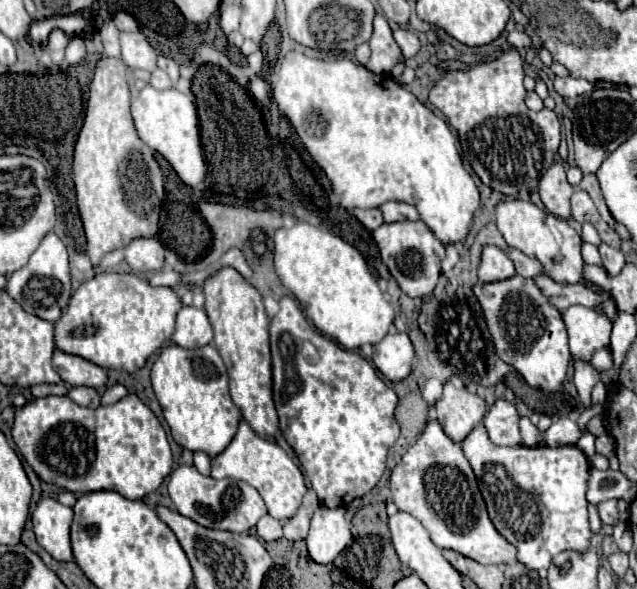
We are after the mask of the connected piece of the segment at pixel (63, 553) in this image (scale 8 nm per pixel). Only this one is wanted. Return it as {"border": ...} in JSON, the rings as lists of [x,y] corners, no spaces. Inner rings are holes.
{"border":[[[42,498],[32,512],[32,524],[38,544],[58,562],[74,562],[70,548],[72,508],[54,498]]]}

